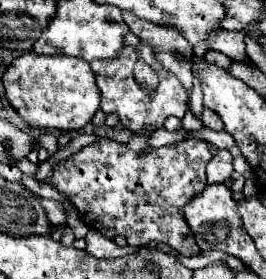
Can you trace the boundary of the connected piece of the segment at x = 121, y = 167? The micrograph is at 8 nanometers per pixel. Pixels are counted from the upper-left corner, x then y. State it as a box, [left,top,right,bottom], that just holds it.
[46,131,212,257]

